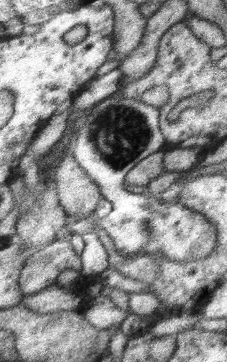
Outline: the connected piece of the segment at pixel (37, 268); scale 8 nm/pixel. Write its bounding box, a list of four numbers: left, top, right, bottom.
[20,240,82,296]

